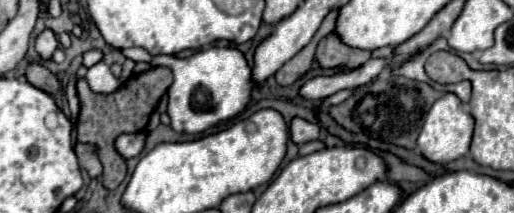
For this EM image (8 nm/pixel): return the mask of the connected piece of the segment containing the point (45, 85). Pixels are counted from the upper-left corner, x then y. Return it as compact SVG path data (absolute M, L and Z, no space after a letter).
M31 62L31 64L27 66L25 76L27 76L27 80L29 80L33 86L37 86L37 88L49 92L49 94L57 94L59 88L61 88L57 76L55 76L49 68L45 68L43 64Z

